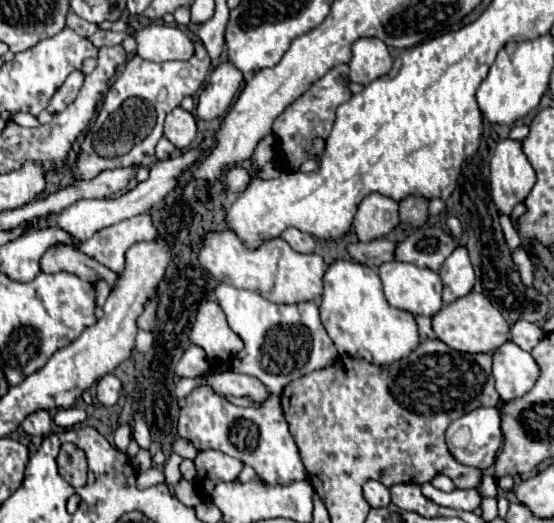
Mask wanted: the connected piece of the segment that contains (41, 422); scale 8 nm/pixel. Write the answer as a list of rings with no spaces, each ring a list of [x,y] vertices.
[[[48,410],[32,412],[32,414],[22,422],[22,428],[24,428],[26,434],[30,434],[30,436],[46,436],[46,434],[50,434],[50,426],[52,426],[52,418],[50,418]]]

